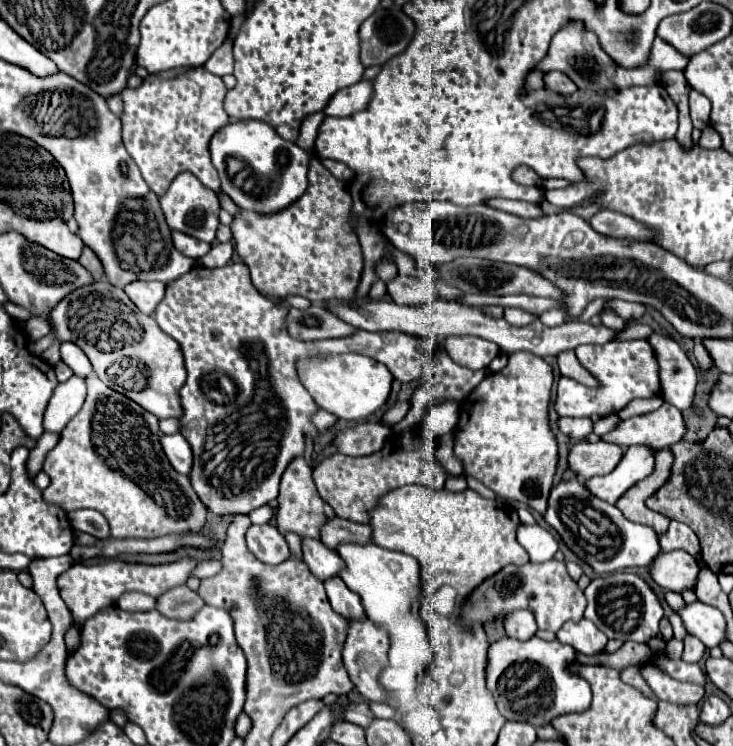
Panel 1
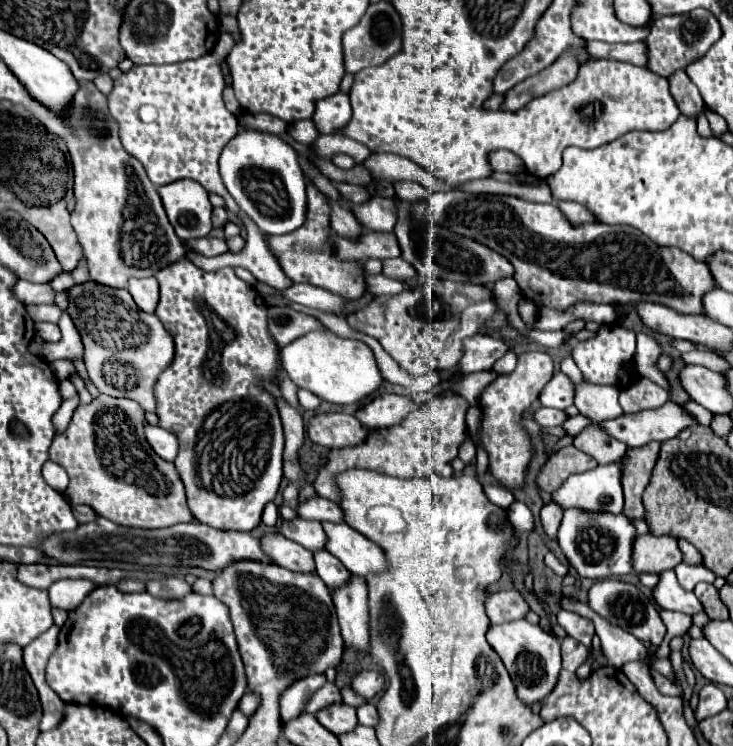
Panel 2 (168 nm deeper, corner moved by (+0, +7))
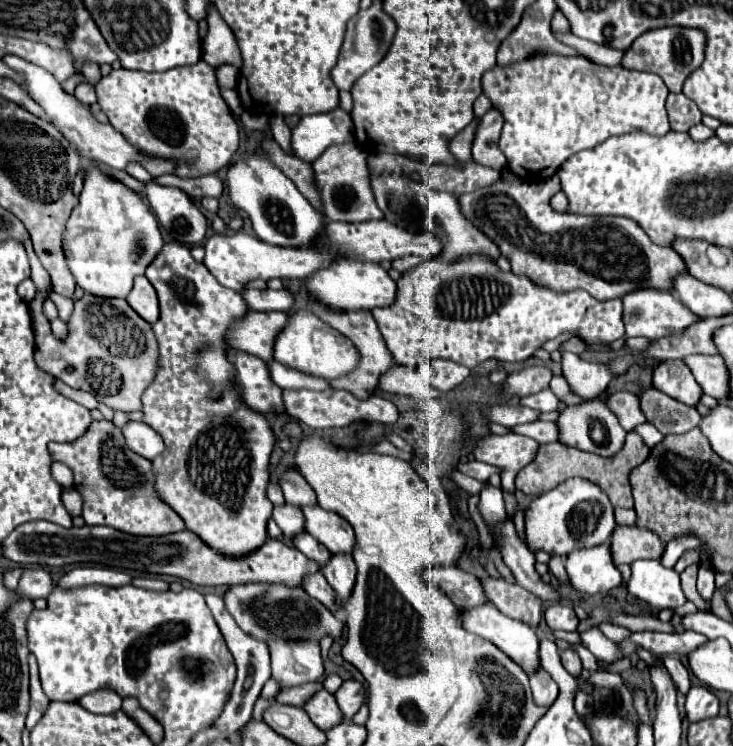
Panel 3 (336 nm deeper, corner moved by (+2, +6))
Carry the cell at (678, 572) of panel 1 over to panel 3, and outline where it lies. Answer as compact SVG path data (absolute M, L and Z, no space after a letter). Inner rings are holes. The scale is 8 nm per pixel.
M617 527L611 539L615 565L631 565L637 559L661 559L665 543L653 533L639 527Z

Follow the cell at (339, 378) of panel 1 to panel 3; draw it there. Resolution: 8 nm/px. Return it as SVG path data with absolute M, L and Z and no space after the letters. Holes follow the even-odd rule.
M299 309L289 315L289 327L281 331L275 343L275 359L295 371L301 371L311 377L321 377L325 381L335 381L345 377L347 373L355 371L359 367L359 351L357 347L339 331L323 323L317 315L313 315L309 309Z

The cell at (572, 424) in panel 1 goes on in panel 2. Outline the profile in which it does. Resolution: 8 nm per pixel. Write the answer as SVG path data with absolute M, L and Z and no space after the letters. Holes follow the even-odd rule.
M537 408L533 412L533 420L539 424L539 426L561 426L567 416L563 410L555 410L555 408Z

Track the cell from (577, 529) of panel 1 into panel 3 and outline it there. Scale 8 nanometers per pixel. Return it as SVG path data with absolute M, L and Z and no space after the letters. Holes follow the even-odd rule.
M607 543L575 549L565 555L565 571L573 587L581 593L607 593L623 583Z

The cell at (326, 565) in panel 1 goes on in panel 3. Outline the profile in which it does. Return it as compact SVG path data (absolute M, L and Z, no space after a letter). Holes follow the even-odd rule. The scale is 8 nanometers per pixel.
M287 503L283 507L275 507L273 519L283 531L283 535L289 539L295 539L297 535L305 533L305 515L299 507L289 507Z

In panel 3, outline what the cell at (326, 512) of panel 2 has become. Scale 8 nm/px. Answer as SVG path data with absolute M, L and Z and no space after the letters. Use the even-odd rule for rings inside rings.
M289 469L281 479L281 491L285 495L285 501L289 505L295 505L299 509L307 505L317 505L317 495L313 487L303 479L303 475L295 469Z

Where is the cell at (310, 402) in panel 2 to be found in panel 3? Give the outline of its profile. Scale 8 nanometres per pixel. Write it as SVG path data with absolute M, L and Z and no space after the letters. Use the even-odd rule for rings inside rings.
M273 361L269 365L269 371L271 371L271 379L281 387L281 389L291 389L291 391L297 391L297 389L311 389L311 391L323 391L325 387L329 387L329 383L325 383L323 379L313 379L309 375L301 375L277 361Z

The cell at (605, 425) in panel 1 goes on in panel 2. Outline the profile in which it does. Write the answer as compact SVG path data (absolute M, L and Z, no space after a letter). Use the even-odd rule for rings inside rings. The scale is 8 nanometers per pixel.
M577 414L577 416L573 416L573 418L567 418L567 422L563 422L561 428L565 430L565 436L575 436L575 434L579 434L589 422L591 422L589 418Z

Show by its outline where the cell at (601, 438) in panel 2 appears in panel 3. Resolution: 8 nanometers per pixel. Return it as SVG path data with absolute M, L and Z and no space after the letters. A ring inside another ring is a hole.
M587 401L577 407L565 407L561 411L561 417L557 419L557 423L561 423L561 439L559 441L565 445L571 445L571 447L577 447L581 451L611 457L617 451L621 451L625 445L627 431L617 423L617 417L609 411L609 407L599 401Z

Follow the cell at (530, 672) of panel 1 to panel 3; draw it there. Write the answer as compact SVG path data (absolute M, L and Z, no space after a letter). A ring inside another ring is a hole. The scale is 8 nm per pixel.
M485 605L485 607L477 607L473 611L463 611L463 623L465 623L465 629L475 633L475 635L481 635L483 639L491 641L495 647L499 647L511 661L515 661L529 677L537 673L539 669L539 639L537 639L537 633L533 627L529 627L527 623L523 621L517 621L517 619L511 619L507 615L503 615L501 611L497 611L497 607L493 605Z

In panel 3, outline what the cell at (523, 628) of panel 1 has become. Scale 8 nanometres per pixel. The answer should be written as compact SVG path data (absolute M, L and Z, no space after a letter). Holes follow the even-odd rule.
M431 567L423 575L427 583L441 587L459 609L469 611L481 605L493 605L481 585L481 579L473 573L467 573L459 567Z

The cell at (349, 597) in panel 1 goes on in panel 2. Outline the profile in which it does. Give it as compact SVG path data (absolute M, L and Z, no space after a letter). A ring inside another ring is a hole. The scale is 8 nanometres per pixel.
M317 550L317 552L313 552L313 556L315 556L317 574L329 588L337 588L351 578L351 574L345 570L345 566L327 550Z

